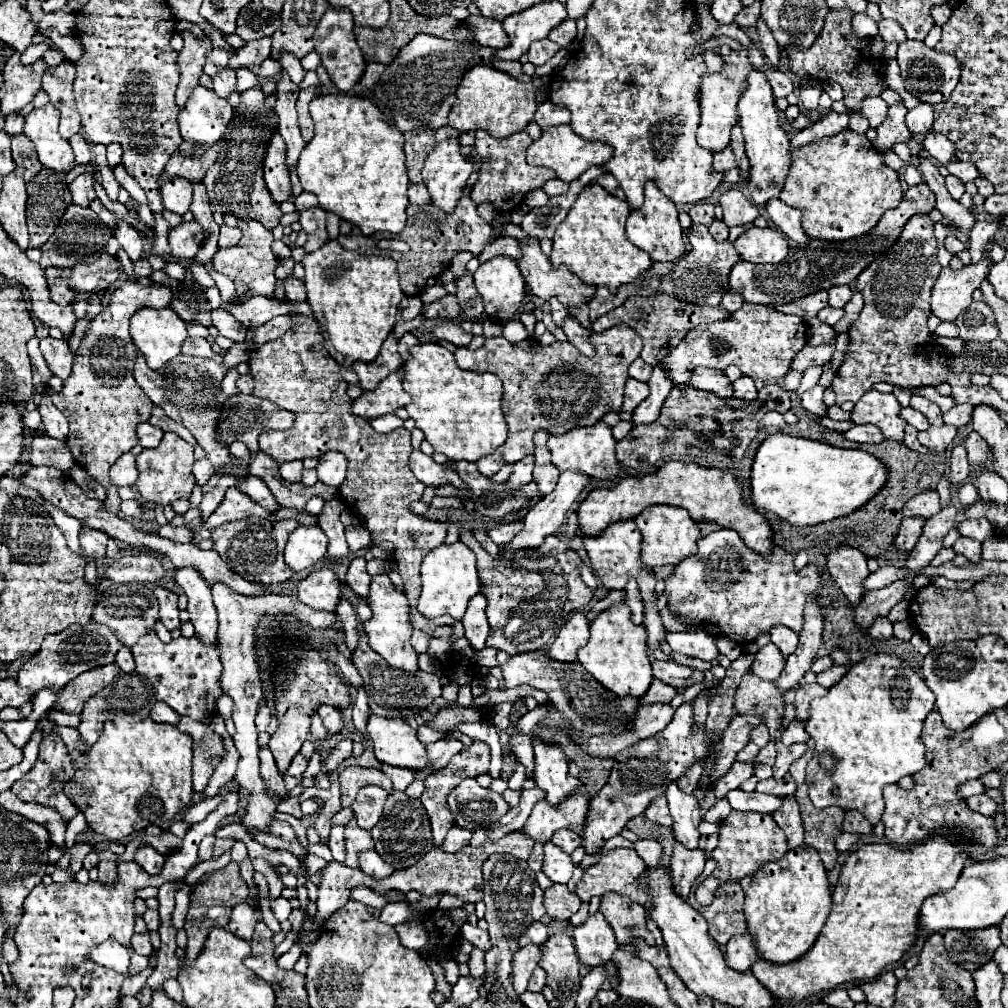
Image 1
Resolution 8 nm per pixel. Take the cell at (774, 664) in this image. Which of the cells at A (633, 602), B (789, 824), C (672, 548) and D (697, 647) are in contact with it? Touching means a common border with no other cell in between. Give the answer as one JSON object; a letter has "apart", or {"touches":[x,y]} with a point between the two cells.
{"A":"apart","B":"apart","C":"apart","D":"apart"}

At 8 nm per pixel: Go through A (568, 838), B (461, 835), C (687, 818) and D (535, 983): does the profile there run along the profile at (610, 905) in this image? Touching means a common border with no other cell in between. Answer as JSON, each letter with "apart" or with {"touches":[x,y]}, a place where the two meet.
{"A":"apart","B":"apart","C":"apart","D":"apart"}

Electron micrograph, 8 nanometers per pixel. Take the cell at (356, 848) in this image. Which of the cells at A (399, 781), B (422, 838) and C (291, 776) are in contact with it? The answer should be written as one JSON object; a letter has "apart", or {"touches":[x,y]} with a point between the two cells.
{"A":"apart","B":{"touches":[373,839]},"C":"apart"}

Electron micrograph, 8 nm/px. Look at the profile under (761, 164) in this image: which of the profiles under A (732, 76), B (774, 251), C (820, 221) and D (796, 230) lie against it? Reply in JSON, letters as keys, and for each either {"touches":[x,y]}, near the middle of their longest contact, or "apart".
{"A":{"touches":[741,94]},"B":"apart","C":{"touches":[786,174]},"D":{"touches":[768,200]}}

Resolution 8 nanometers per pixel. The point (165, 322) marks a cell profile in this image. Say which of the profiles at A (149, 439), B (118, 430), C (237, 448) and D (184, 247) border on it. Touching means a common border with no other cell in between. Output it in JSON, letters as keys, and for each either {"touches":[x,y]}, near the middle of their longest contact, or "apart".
{"A":"apart","B":{"touches":[131,317]},"C":"apart","D":"apart"}

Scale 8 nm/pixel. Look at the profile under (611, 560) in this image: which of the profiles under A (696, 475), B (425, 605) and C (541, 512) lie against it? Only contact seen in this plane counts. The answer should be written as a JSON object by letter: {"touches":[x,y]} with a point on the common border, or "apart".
{"A":{"touches":[607,526]},"B":"apart","C":"apart"}

